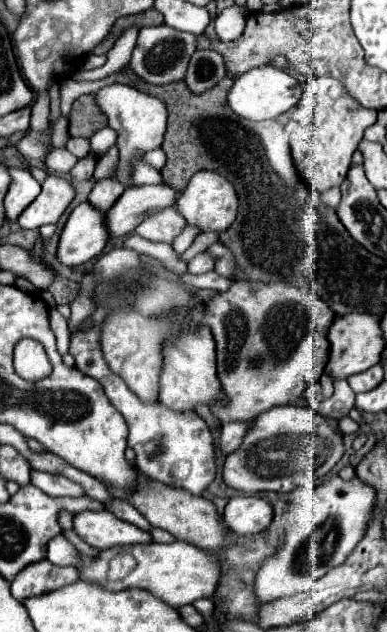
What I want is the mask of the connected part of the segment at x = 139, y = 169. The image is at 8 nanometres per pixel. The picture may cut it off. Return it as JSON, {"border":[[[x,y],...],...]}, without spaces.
{"border":[[[142,159],[134,165],[134,175],[132,175],[132,185],[156,185],[156,183],[162,183],[162,177],[160,177],[160,171],[148,167]]]}

